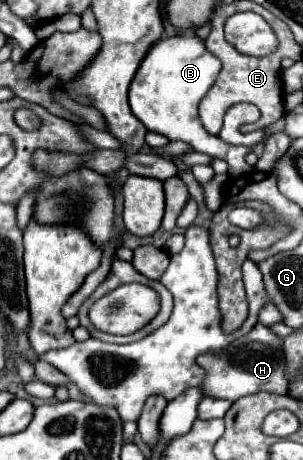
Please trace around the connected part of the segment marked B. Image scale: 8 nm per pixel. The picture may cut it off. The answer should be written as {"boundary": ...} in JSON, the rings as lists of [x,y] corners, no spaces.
{"boundary":[[[191,28],[189,34],[161,38],[159,42],[155,42],[149,48],[147,56],[143,58],[143,62],[131,82],[129,104],[131,104],[133,114],[145,124],[147,130],[159,132],[159,134],[167,136],[169,140],[183,140],[183,142],[191,144],[191,148],[197,152],[225,158],[229,162],[229,176],[239,178],[253,170],[245,162],[245,154],[251,152],[251,148],[249,146],[229,146],[223,140],[219,140],[217,136],[211,136],[203,128],[203,124],[197,116],[197,106],[199,106],[201,98],[213,86],[213,82],[221,70],[221,62],[215,54],[211,54],[205,48],[205,40],[201,40],[195,32],[197,32],[197,28]]]}

